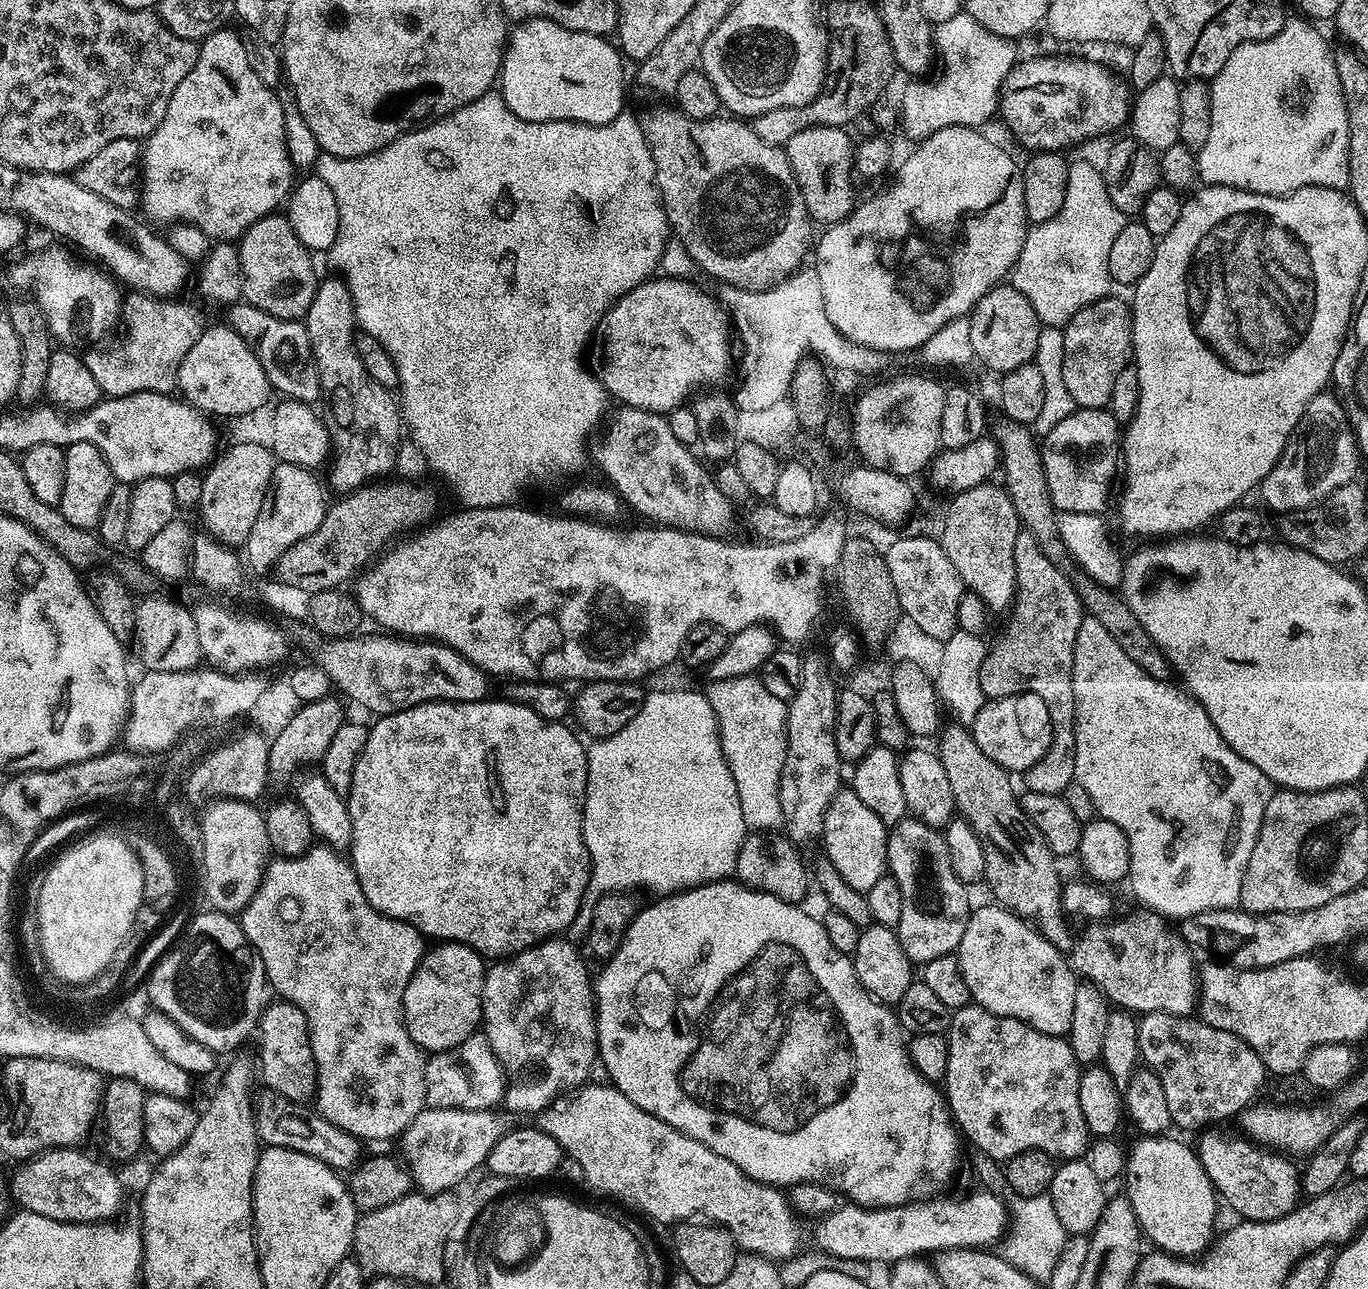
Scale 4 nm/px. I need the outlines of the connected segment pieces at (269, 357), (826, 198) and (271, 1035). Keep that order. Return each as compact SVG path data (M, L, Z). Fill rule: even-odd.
M247 302L233 303L231 308L230 326L248 343L250 350L254 350L258 362L262 362L269 385L275 391L277 388L281 397L315 405L321 399L320 383L316 360L310 350L310 338L303 322L274 318L274 314L266 314L266 310L258 310L258 306Z
M811 127L794 134L784 146L795 172L803 201L813 223L831 226L844 220L856 205L852 176L855 171L855 151L845 129L836 127ZM821 223L821 224L820 224Z
M277 999L276 1004L269 1003L264 1011L260 1013L258 1025L258 1037L260 1036L260 1064L258 1060L258 1076L264 1079L263 1087L270 1092L277 1092L291 1100L308 1102L316 1095L316 1063L314 1062L314 1050L310 1046L310 1034L308 1023L289 1000Z

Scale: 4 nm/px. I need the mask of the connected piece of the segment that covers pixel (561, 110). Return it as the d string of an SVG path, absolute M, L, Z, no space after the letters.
M549 20L517 23L504 49L504 65L498 77L499 95L526 122L573 120L579 124L609 124L626 108L625 61L619 47L610 41L566 30Z

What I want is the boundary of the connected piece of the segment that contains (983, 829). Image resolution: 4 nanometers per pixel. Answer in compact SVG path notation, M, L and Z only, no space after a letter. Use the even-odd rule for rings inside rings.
M952 722L952 725L946 726L939 733L936 753L949 776L950 790L953 791L959 815L968 821L982 844L986 859L984 882L993 894L991 897L1021 919L1032 921L1037 931L1058 951L1071 953L1075 937L1064 918L1064 884L1060 882L1057 857L1047 846L1041 831L1024 812L1011 775L983 754L965 725Z

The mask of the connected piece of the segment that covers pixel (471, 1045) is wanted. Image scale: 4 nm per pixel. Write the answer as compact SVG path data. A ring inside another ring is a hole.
M483 1031L473 1032L466 1042L458 1042L450 1050L433 1052L424 1065L426 1104L430 1108L461 1108L486 1112L501 1103L506 1087L504 1067L490 1050L490 1042Z

